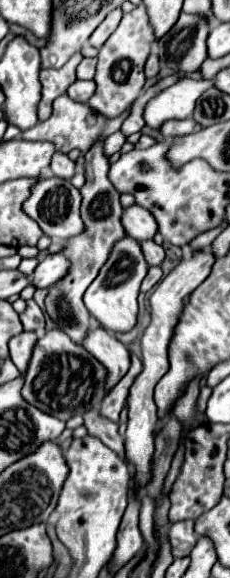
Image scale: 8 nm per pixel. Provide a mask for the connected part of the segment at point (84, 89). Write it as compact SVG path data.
M75 81L67 95L73 99L73 101L79 101L79 103L87 103L87 99L91 99L91 95L95 95L95 83L93 81Z

